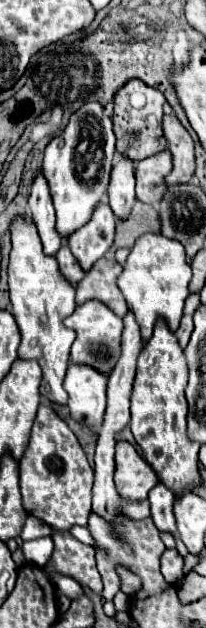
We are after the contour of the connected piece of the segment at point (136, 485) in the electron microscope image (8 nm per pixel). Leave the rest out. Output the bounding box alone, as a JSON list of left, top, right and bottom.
[114,441,158,501]

